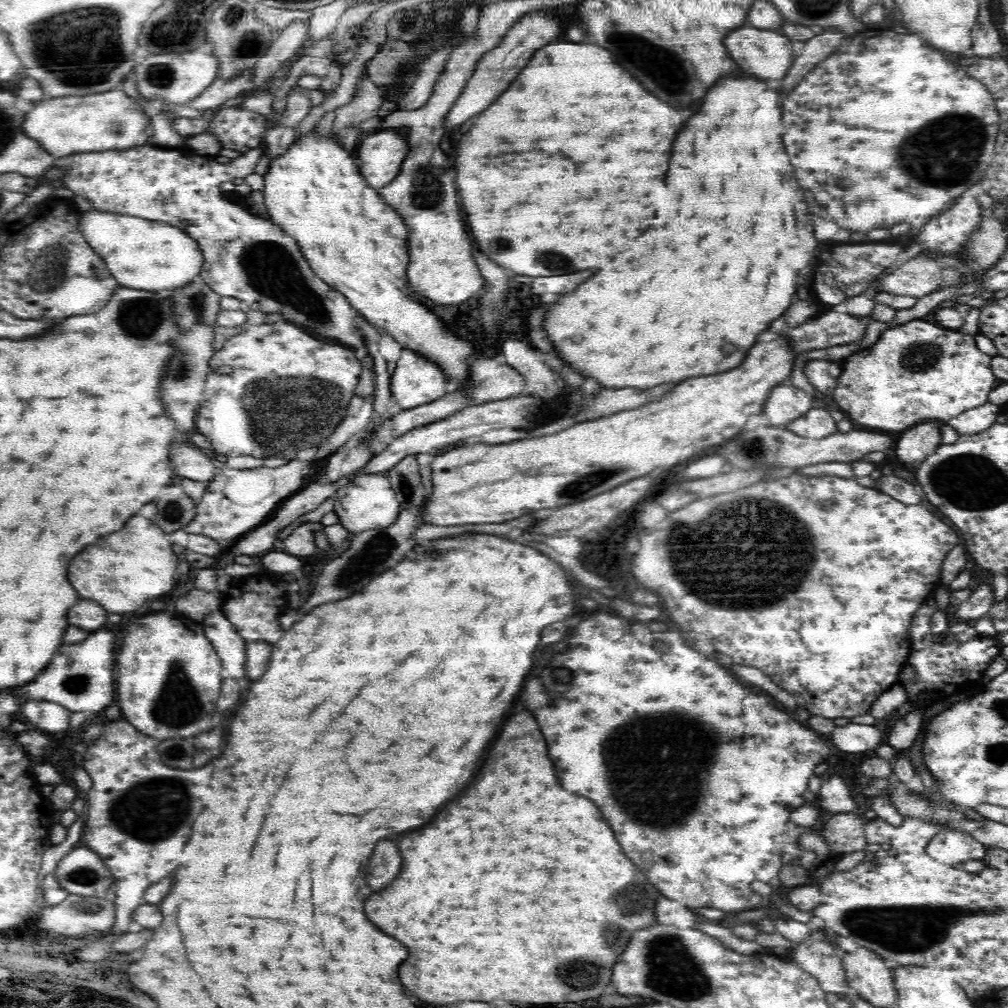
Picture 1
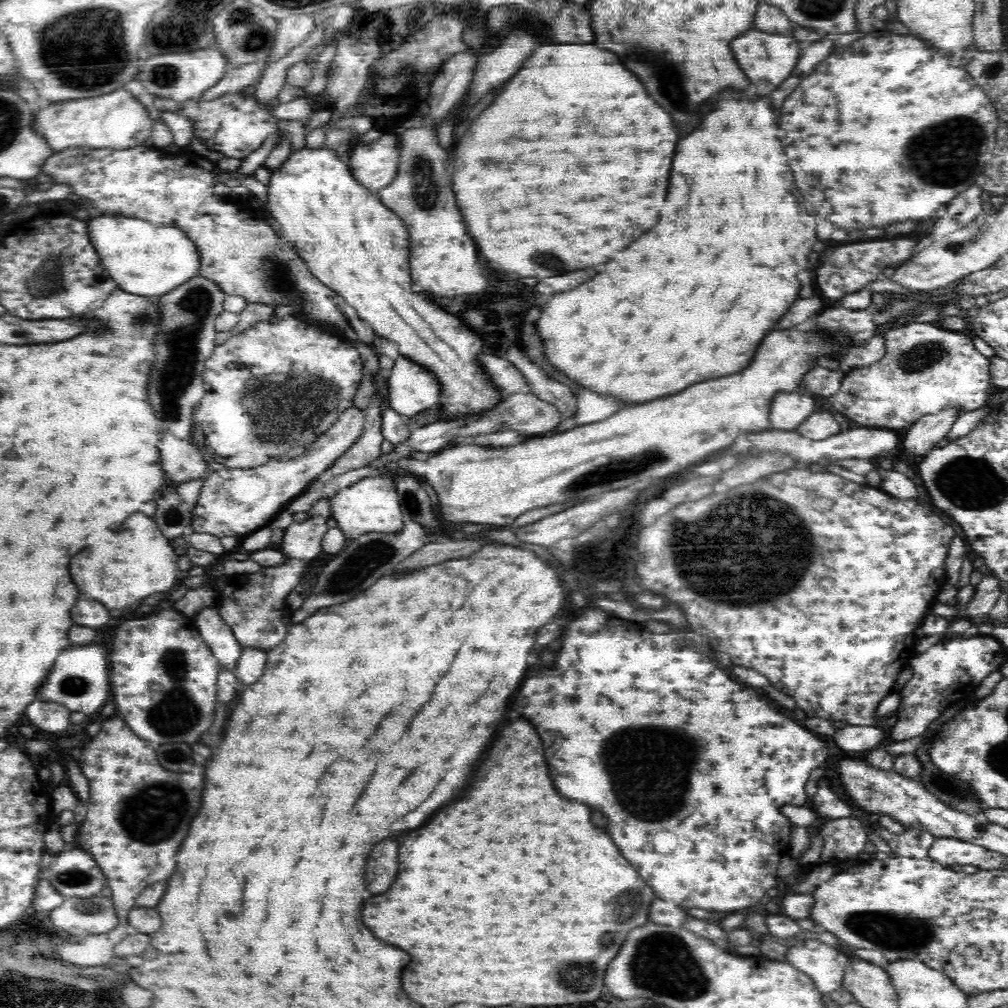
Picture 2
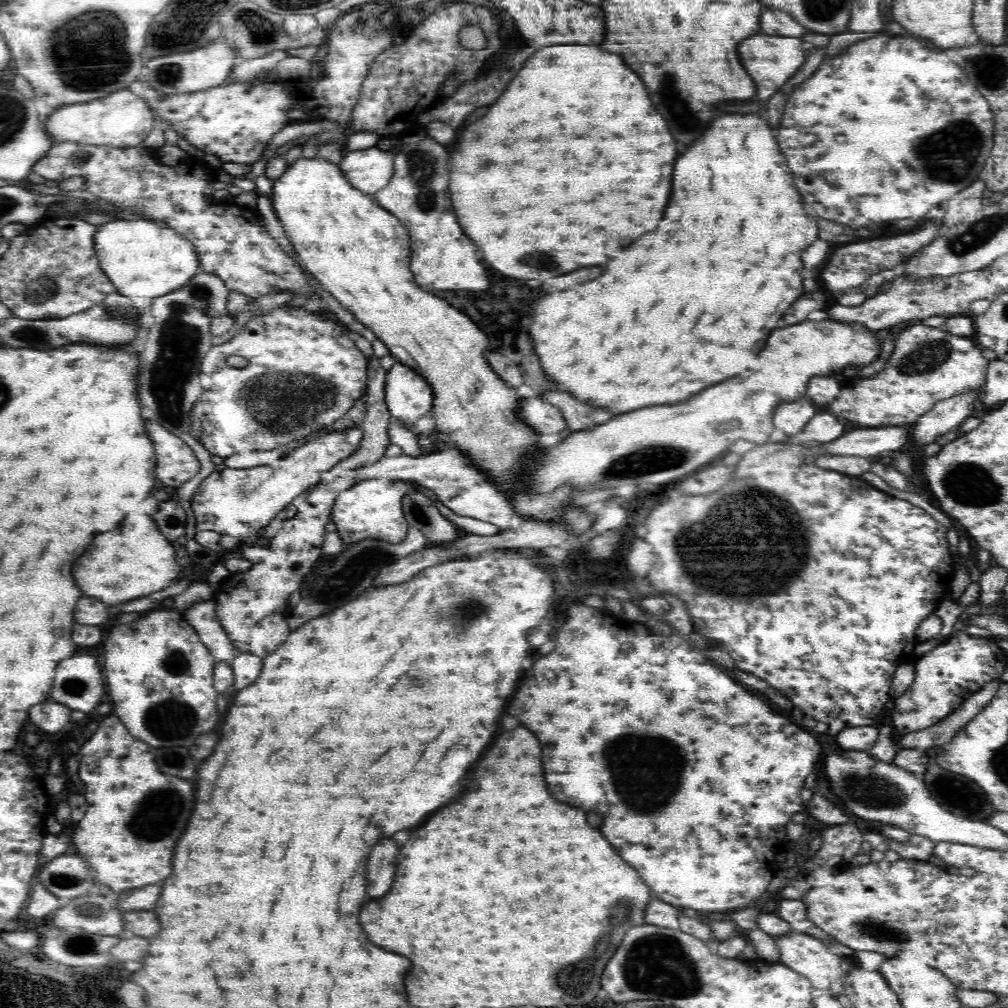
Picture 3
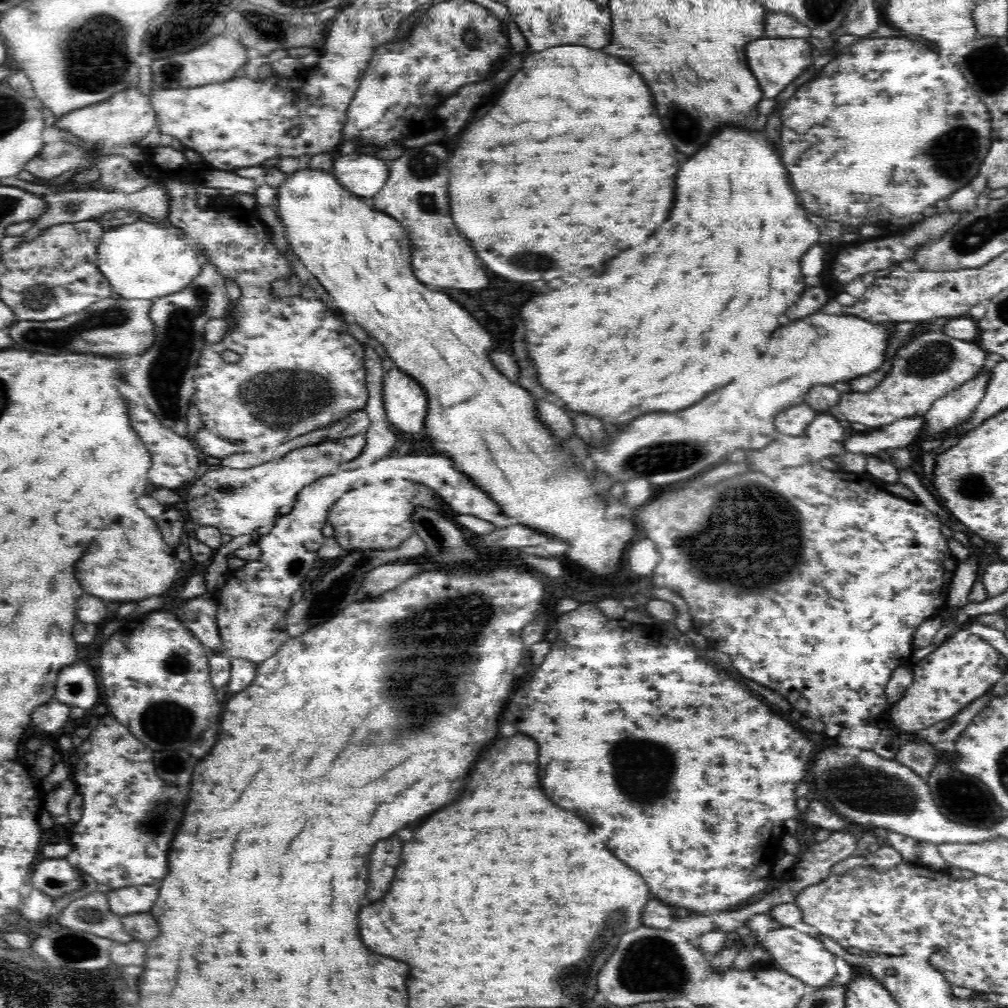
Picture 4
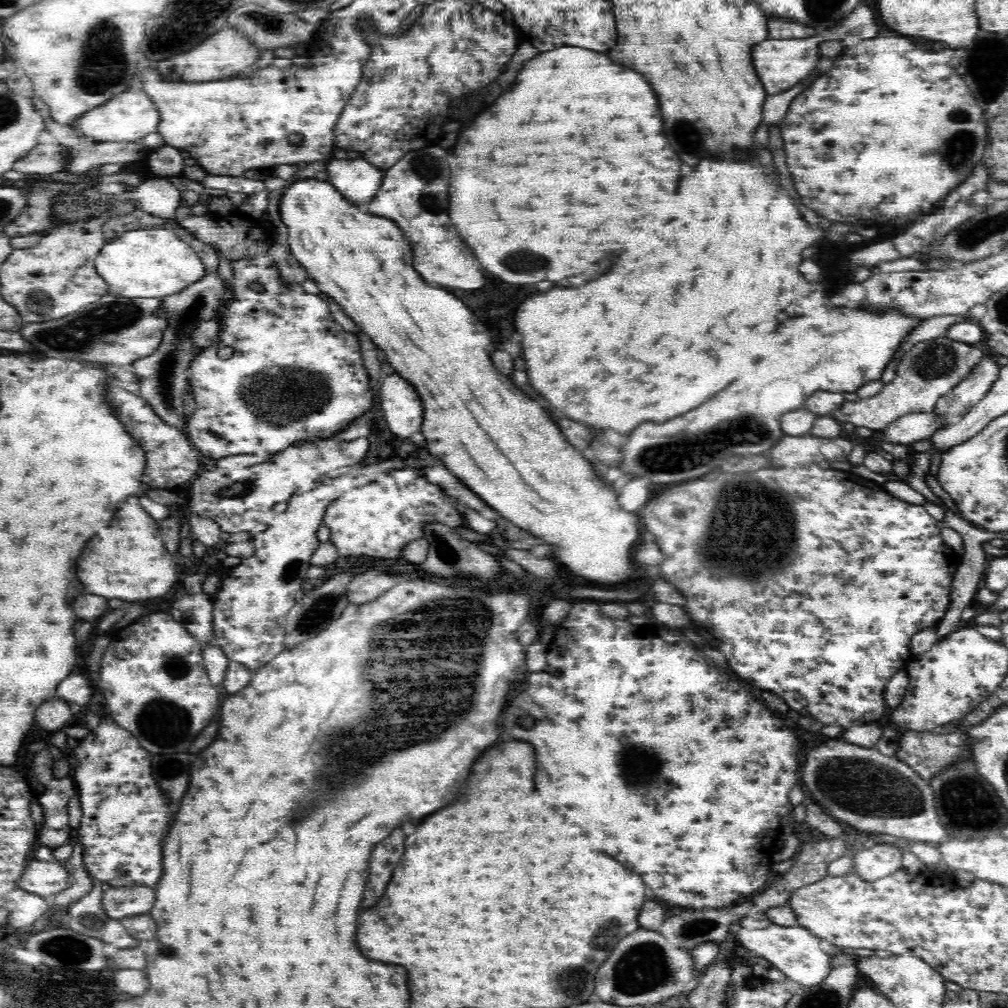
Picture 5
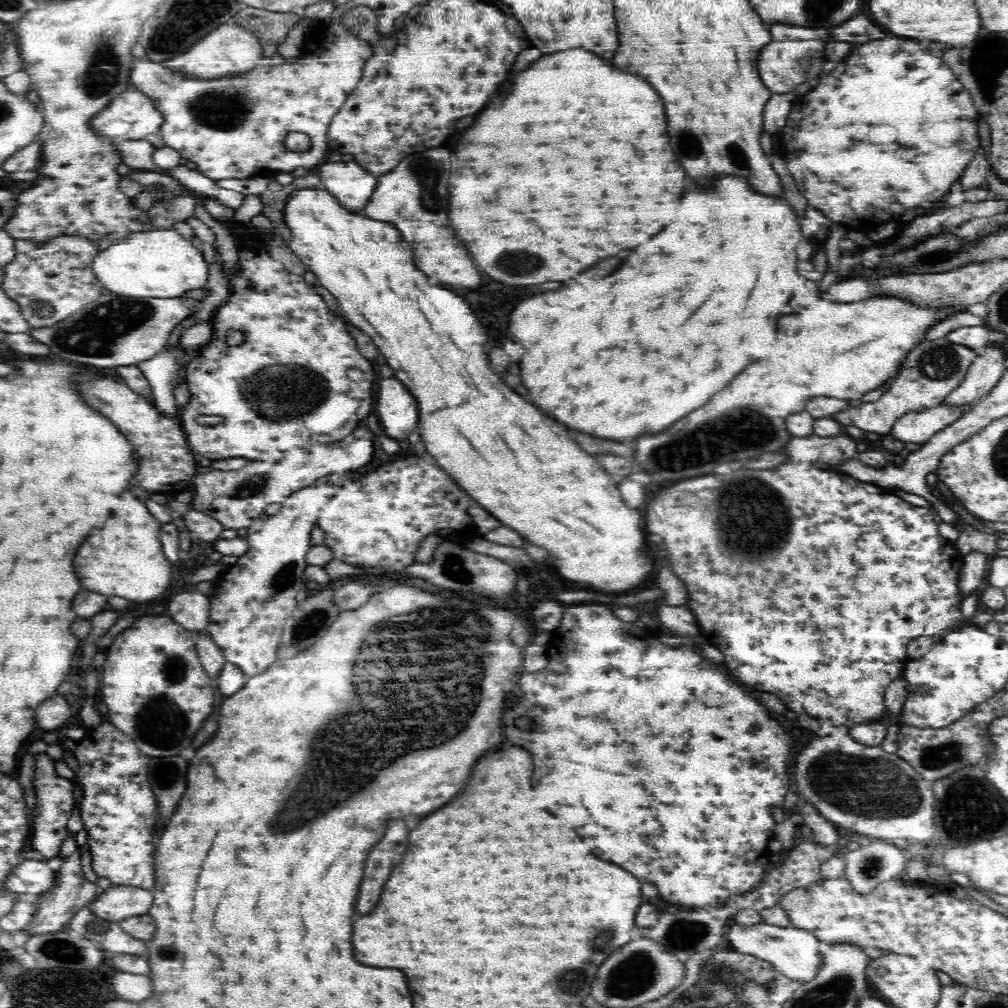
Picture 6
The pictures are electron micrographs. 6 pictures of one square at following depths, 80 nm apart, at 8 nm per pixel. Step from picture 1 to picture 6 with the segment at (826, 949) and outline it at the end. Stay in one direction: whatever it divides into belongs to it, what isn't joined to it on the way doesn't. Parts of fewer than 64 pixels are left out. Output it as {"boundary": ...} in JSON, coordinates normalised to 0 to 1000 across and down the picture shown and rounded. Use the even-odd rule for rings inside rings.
{"boundary":[[[760,915],[748,917],[748,919],[730,916],[727,920],[723,920],[719,931],[724,935],[727,942],[732,943],[736,948],[748,948],[757,953],[762,953],[766,956],[767,961],[780,967],[787,974],[808,973],[814,962],[815,944],[812,939],[813,933],[804,924],[790,921],[786,917],[775,920]]]}

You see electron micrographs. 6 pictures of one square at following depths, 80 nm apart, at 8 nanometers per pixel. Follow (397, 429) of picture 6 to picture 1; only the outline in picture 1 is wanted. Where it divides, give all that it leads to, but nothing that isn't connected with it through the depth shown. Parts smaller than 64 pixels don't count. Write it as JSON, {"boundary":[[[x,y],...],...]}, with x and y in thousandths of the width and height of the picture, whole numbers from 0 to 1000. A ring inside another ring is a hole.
{"boundary":[[[399,347],[388,372],[388,391],[399,406],[433,398],[449,384],[440,368],[409,347]]]}

